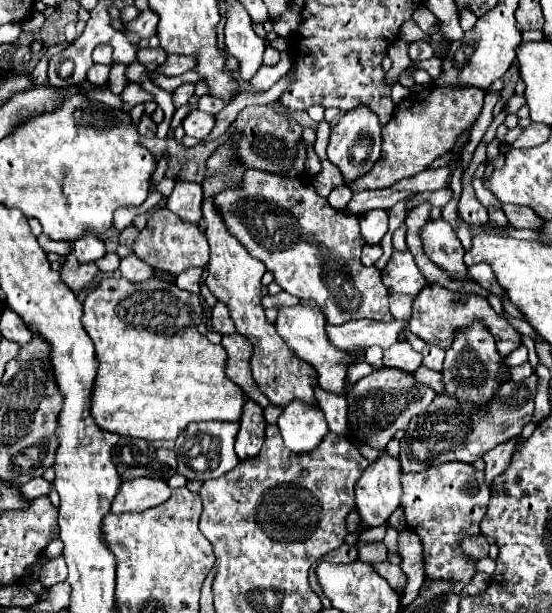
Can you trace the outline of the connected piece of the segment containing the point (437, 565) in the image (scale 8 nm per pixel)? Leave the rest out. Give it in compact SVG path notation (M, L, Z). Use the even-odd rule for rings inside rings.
M444 463L438 467L430 467L420 473L406 473L402 475L402 507L406 511L408 529L414 529L418 533L420 541L424 543L424 561L426 561L426 579L452 579L456 581L456 591L462 589L472 575L476 573L472 561L464 557L464 553L456 553L456 541L460 537L466 537L466 533L480 533L480 521L486 513L488 501L490 501L490 489L484 485L484 471L476 471L468 463Z

